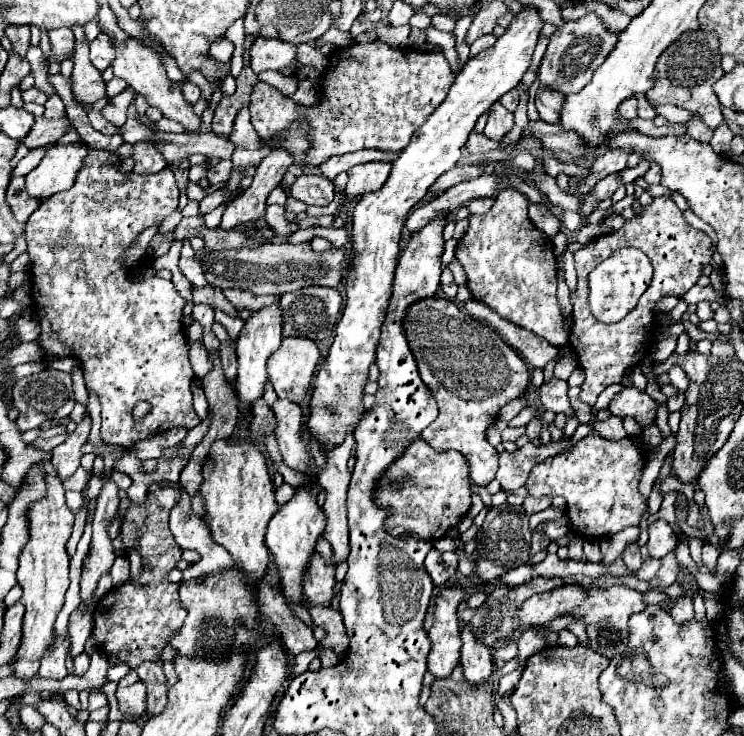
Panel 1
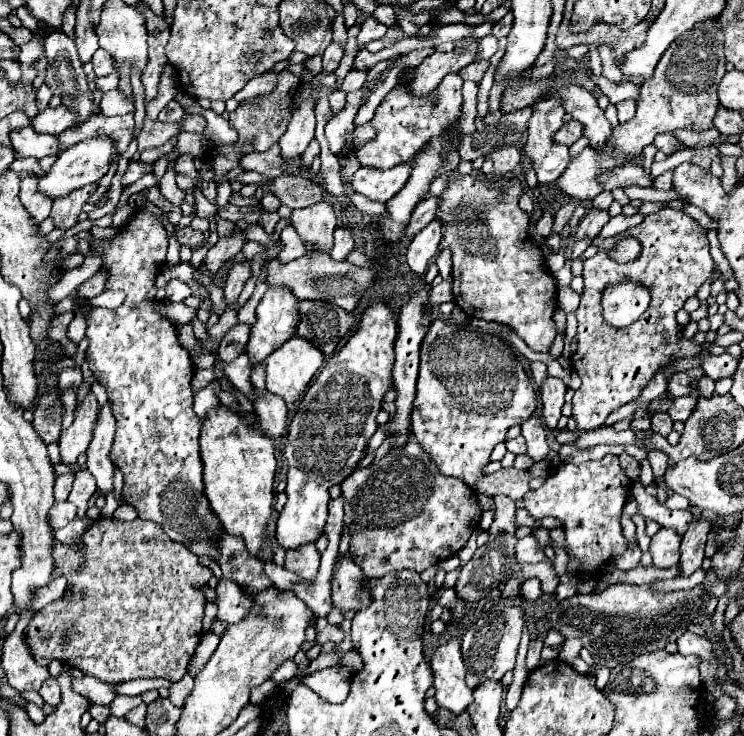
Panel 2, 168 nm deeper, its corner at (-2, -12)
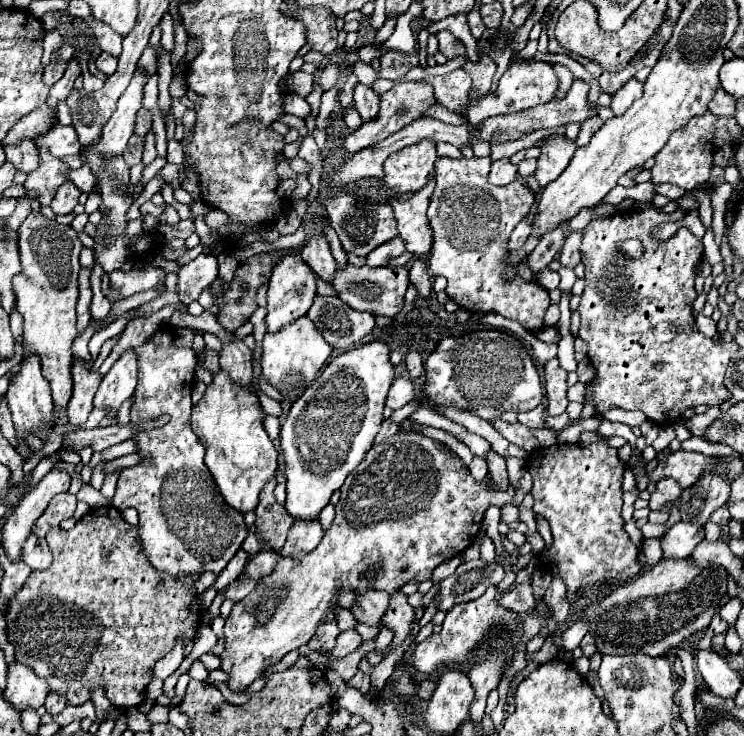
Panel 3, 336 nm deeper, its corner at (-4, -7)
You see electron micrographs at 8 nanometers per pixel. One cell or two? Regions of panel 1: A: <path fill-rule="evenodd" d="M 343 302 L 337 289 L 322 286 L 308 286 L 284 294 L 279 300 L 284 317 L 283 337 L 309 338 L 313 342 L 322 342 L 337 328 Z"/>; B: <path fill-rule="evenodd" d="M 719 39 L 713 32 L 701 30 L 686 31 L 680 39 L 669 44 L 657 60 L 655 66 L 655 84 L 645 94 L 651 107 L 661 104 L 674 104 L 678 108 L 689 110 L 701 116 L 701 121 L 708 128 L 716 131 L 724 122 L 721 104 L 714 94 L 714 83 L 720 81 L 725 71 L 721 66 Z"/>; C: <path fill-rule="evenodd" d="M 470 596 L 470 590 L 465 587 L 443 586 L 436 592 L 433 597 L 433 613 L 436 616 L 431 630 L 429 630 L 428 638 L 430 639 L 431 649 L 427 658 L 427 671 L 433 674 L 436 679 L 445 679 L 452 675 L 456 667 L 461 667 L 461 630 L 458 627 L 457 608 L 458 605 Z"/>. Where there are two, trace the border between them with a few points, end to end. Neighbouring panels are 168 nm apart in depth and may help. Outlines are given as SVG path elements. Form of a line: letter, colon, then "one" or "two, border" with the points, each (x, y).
A: one
B: one
C: one

